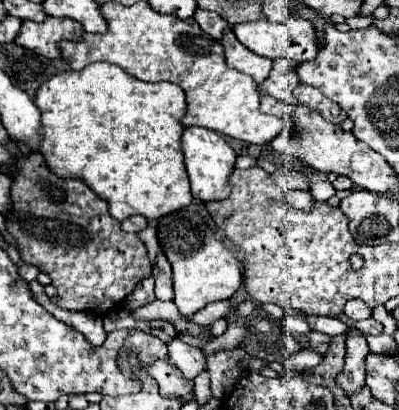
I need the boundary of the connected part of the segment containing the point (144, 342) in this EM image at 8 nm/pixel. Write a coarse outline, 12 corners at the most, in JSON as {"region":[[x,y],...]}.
{"region":[[136,329],[122,351],[138,351],[142,363],[168,355],[164,341]]}

